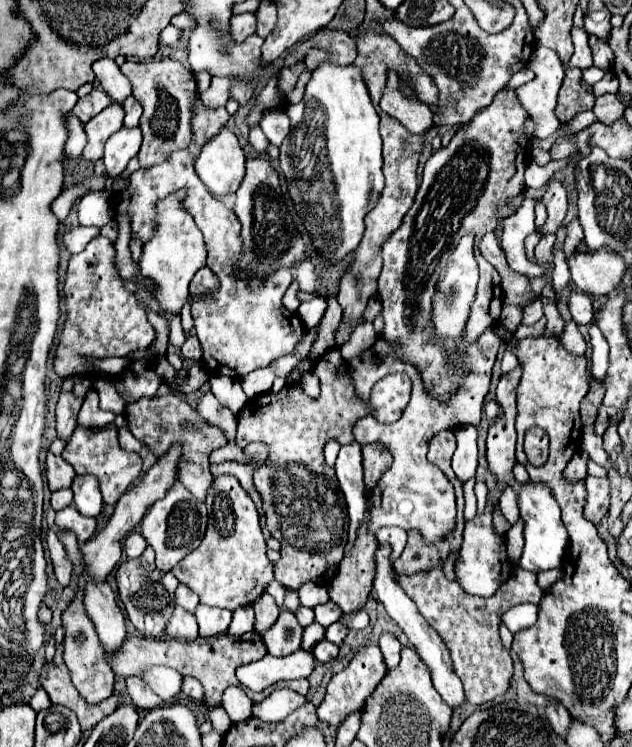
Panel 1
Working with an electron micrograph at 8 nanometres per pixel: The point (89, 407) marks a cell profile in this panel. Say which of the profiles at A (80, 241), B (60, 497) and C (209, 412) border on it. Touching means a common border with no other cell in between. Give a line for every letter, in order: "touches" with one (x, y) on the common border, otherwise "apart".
A: apart
B: apart
C: apart

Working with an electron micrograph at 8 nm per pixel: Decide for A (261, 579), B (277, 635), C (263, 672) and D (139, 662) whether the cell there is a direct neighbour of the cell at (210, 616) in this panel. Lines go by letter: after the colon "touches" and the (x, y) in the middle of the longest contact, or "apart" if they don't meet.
A: touches (216, 606)
B: apart
C: apart
D: touches (211, 637)

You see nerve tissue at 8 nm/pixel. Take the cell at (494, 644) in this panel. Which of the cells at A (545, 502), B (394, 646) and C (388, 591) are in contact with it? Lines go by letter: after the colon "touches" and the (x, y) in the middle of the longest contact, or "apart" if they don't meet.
A: touches (526, 569)
B: apart
C: touches (433, 629)

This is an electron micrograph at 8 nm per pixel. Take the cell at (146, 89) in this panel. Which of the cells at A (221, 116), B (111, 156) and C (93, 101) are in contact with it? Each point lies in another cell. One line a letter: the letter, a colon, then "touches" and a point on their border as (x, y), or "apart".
A: touches (191, 124)
B: touches (142, 139)
C: apart

